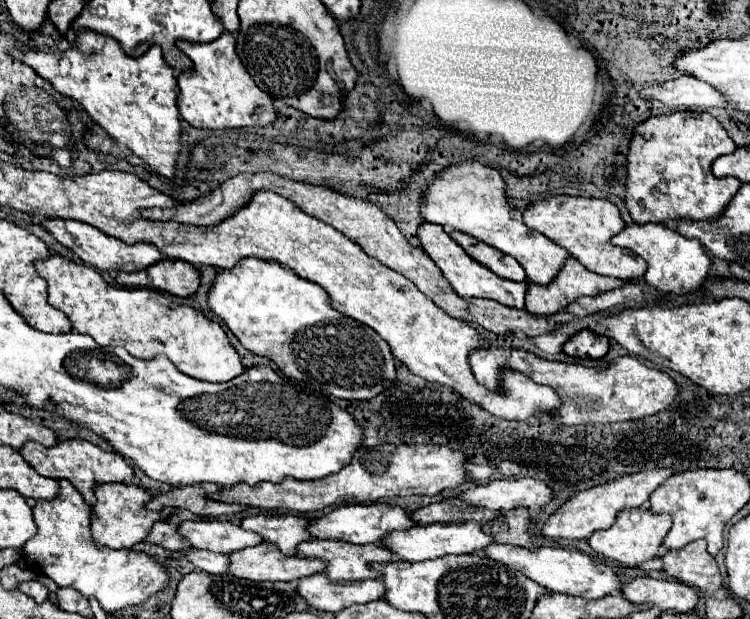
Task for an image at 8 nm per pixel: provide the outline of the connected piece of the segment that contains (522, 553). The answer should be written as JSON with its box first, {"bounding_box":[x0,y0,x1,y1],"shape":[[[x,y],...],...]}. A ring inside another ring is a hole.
{"bounding_box":[482,544,620,598],"shape":[[[490,544],[482,550],[488,558],[522,572],[526,578],[534,580],[536,584],[544,586],[546,590],[560,592],[560,594],[572,594],[572,596],[582,596],[582,598],[602,598],[612,592],[620,592],[620,580],[612,566],[576,552],[576,550],[564,550],[564,548],[538,548],[538,550],[528,550],[528,548],[518,548],[518,546],[506,546],[506,544]]]}

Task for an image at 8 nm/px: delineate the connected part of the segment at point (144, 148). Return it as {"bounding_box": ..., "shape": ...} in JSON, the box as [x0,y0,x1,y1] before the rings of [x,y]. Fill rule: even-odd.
{"bounding_box":[14,32,182,180],"shape":[[[80,32],[76,34],[76,42],[70,50],[50,54],[40,50],[14,50],[24,64],[34,68],[44,80],[52,82],[52,86],[74,100],[78,100],[84,110],[92,116],[96,124],[100,124],[114,140],[128,146],[136,156],[140,156],[152,170],[166,176],[168,180],[176,178],[176,160],[182,148],[182,126],[180,126],[180,112],[178,112],[178,82],[174,76],[174,70],[164,62],[160,46],[152,46],[146,54],[140,58],[130,58],[122,52],[122,48],[116,44],[114,38],[108,38],[104,34],[92,34],[92,32]]]}

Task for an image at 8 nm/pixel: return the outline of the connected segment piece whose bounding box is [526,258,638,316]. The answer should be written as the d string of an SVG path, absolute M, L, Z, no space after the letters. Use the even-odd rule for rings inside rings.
M570 258L560 274L556 276L556 280L548 286L538 286L534 282L528 282L528 294L526 294L526 310L534 316L554 316L558 312L564 312L568 308L568 304L576 302L576 298L582 298L582 296L596 296L596 294L602 294L602 292L608 292L608 290L614 290L614 288L622 288L622 286L628 286L628 284L638 284L638 280L620 280L620 278L610 278L610 276L600 276L600 274L594 274L590 270L586 270L576 258Z

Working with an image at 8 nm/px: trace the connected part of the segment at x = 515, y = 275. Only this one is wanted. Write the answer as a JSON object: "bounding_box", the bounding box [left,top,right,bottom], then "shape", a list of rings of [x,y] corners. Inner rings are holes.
{"bounding_box":[450,230,526,282],"shape":[[[454,230],[450,236],[468,252],[468,256],[472,256],[476,262],[484,264],[486,268],[490,268],[494,274],[508,278],[508,280],[516,280],[516,282],[526,280],[524,268],[512,256],[508,256],[492,246],[484,246],[484,242],[476,240],[474,236],[464,234],[460,230]]]}

